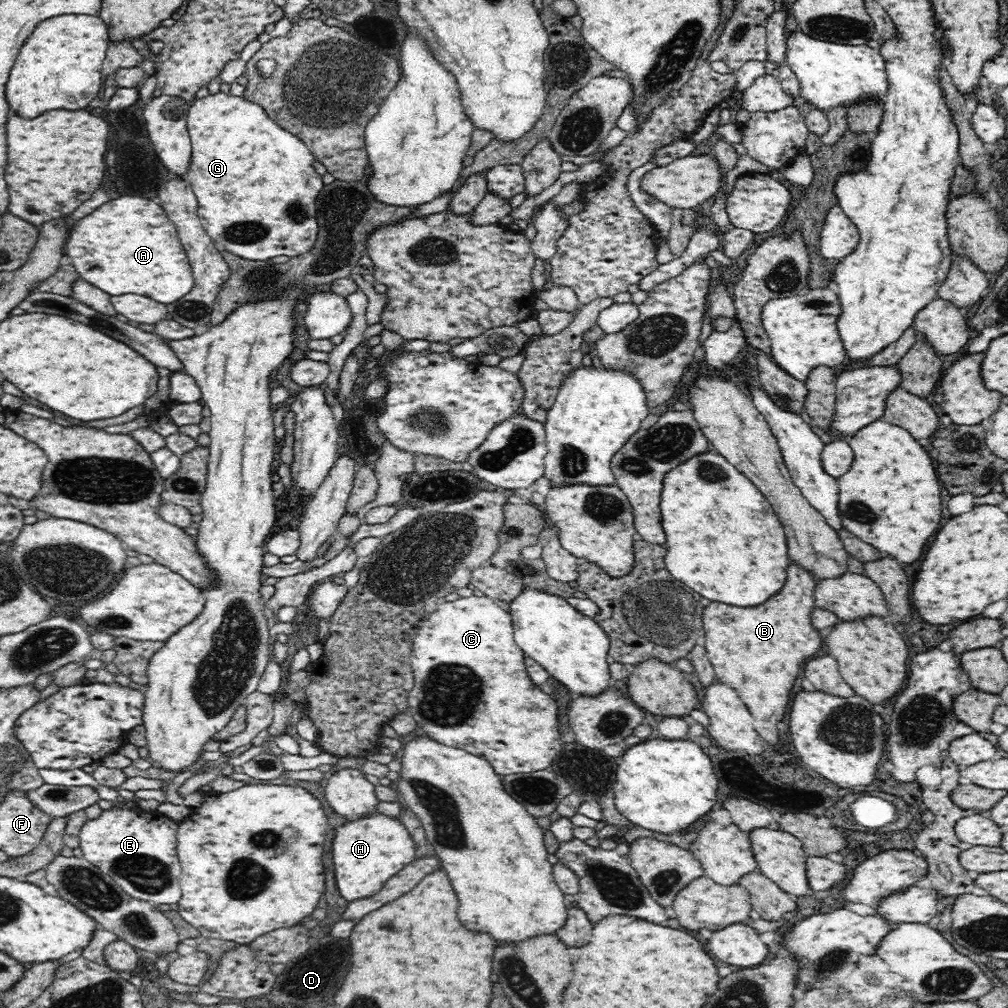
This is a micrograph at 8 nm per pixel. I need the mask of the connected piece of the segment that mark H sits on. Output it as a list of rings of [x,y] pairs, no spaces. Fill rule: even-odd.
[[[376,812],[354,822],[346,821],[337,828],[332,850],[336,885],[342,898],[349,903],[380,892],[392,876],[396,876],[415,859],[416,845],[398,818]]]

